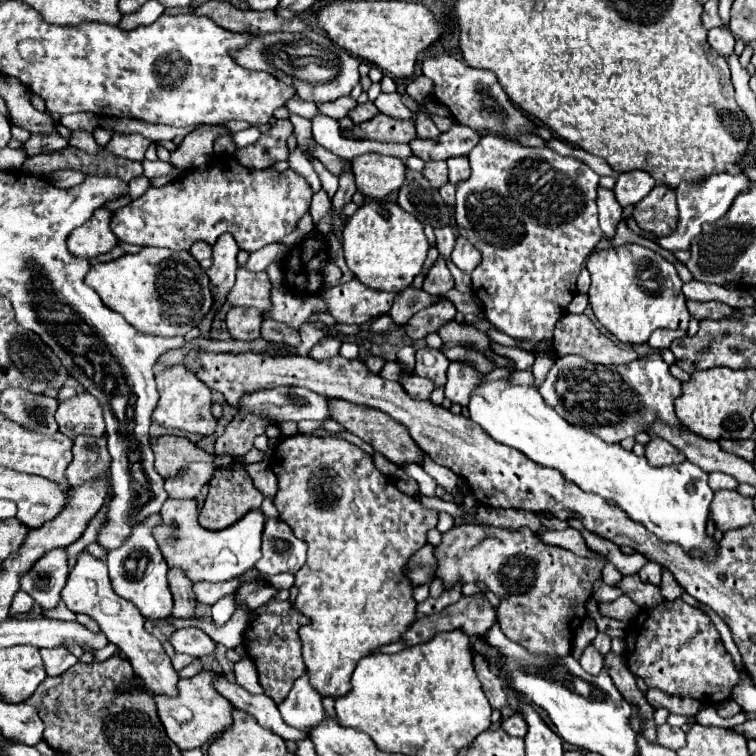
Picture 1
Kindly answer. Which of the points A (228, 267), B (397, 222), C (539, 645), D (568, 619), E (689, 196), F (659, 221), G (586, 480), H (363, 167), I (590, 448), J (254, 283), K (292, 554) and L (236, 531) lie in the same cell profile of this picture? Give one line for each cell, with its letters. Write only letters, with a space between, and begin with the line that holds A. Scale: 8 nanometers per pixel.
A
B
C D
E
F
G I
H
J
K
L

